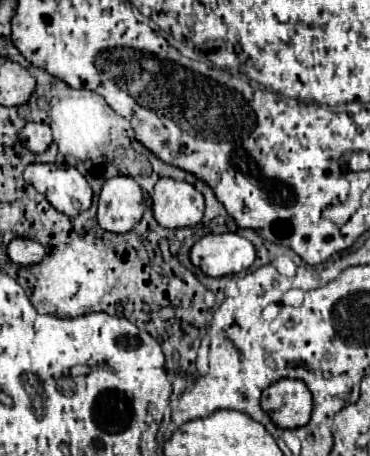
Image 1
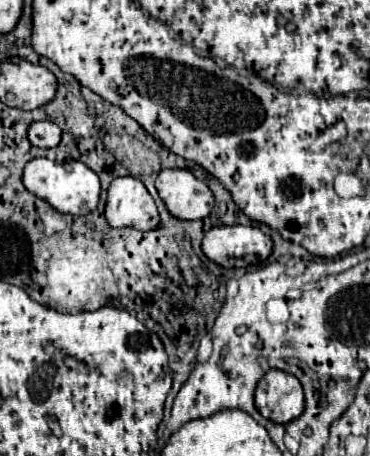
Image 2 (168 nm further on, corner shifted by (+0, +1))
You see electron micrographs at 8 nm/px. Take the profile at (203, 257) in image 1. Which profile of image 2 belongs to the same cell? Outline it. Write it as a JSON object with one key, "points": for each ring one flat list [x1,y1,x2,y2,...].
{"points":[[212,227,204,235,202,251,224,269,242,269,266,261,272,253,272,241,258,227]]}

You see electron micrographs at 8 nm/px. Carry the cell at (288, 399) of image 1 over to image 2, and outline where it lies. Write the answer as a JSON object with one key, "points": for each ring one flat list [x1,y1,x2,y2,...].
{"points":[[270,369,256,387,256,407,262,417,286,425,302,415,304,391,300,381,280,369]]}

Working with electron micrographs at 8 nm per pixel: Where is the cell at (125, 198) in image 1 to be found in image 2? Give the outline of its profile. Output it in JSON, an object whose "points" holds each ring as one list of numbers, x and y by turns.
{"points":[[132,175,116,177,110,183,104,215,108,225,118,229,136,227,140,231,150,231,160,223,154,199,144,183]]}

